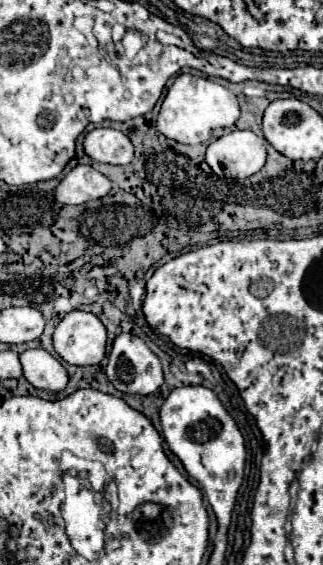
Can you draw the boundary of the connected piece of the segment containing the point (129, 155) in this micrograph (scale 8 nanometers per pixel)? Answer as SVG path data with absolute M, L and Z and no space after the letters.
M94 128L84 136L84 152L106 164L130 164L134 158L134 146L130 138L114 128Z

